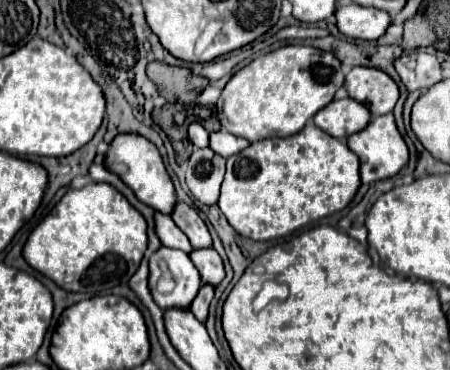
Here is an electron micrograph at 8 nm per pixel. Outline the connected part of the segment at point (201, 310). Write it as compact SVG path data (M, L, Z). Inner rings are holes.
M203 285L203 287L201 287L201 291L199 291L199 295L195 297L195 301L191 303L191 313L193 313L201 323L205 323L205 321L207 321L211 299L213 299L213 287Z

